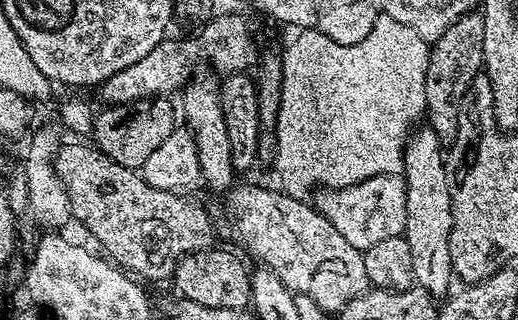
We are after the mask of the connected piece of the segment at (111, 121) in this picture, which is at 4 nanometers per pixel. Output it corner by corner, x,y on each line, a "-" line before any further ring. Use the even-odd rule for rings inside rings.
152,96
148,100
101,107
101,112
96,112
92,120
91,139
95,147
122,166
143,169
146,158
150,158
178,126
178,108
170,101
168,96

